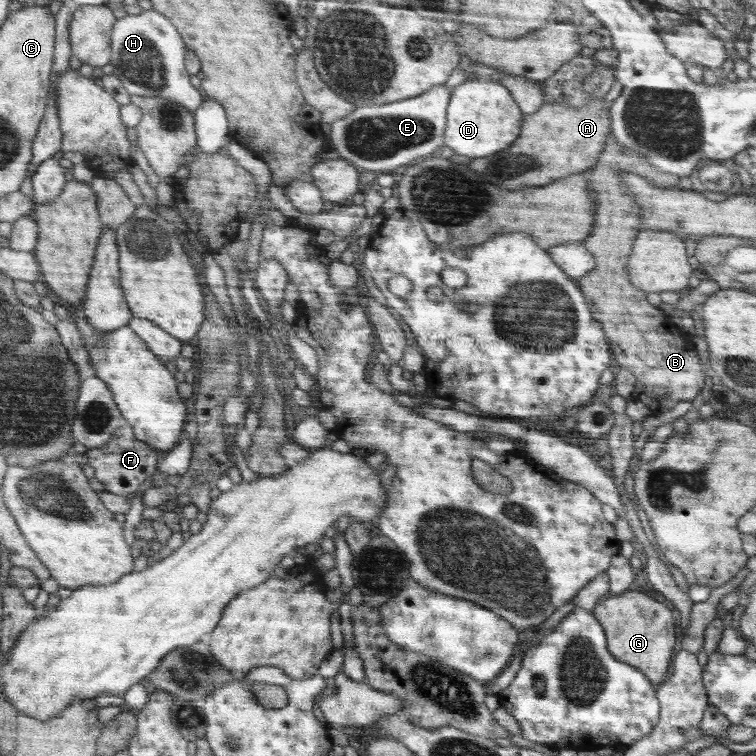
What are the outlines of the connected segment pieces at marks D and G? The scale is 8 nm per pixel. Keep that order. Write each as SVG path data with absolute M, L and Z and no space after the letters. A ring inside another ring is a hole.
M470 79L454 87L452 93L444 139L445 145L450 146L454 152L462 156L482 158L506 150L520 138L522 112L518 110L506 87L498 81Z
M628 589L619 595L605 596L592 611L604 626L605 636L610 636L609 651L618 656L617 660L640 669L654 684L664 682L676 642L672 612L666 606L652 600L649 594Z

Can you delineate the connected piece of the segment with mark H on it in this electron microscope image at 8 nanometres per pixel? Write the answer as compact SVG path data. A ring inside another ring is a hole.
M150 9L142 11L138 15L127 15L118 19L113 30L113 59L110 61L110 64L114 67L113 74L118 77L122 86L131 95L160 96L180 104L182 108L186 108L188 112L193 113L201 106L205 95L201 90L196 89L190 84L190 74L185 68L187 47L177 26L168 17L162 16L162 13Z

